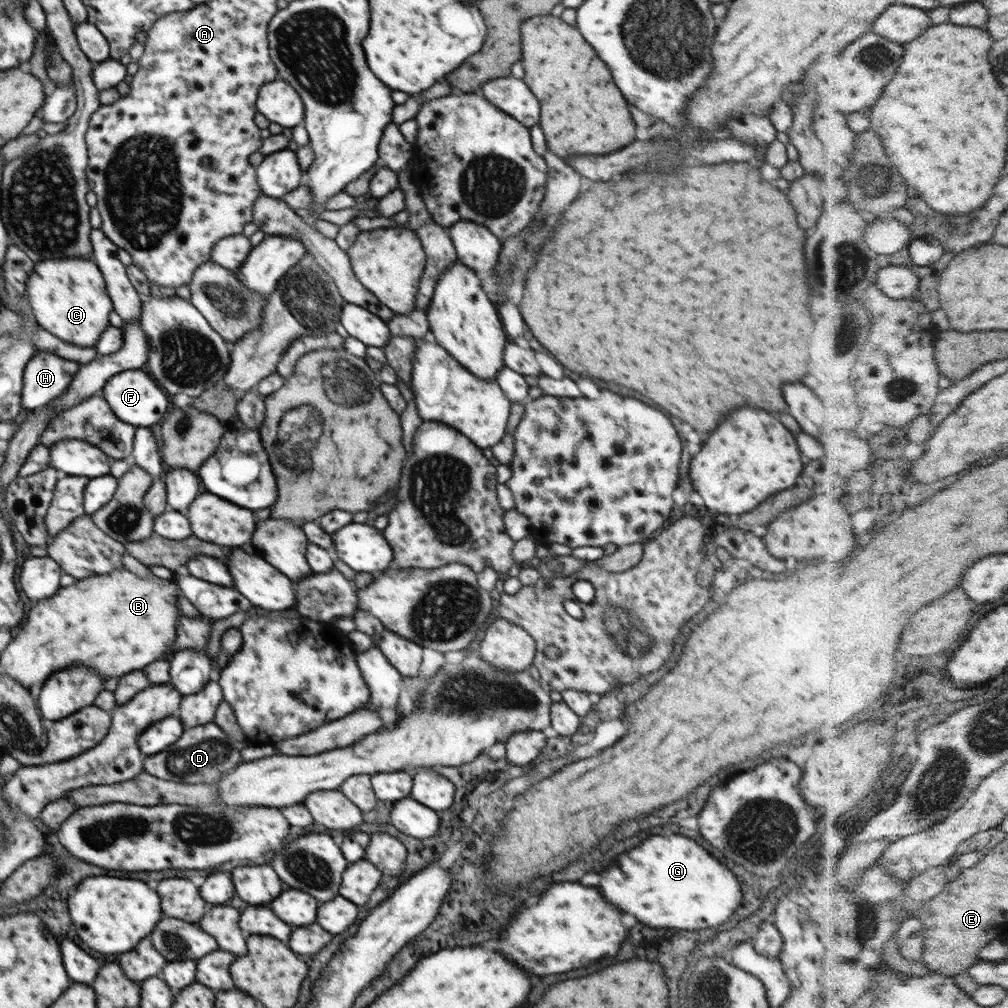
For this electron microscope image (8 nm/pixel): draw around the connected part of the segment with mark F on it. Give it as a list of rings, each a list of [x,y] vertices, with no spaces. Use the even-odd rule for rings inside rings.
[[[142,369],[124,370],[115,374],[103,386],[102,395],[110,405],[112,412],[124,422],[135,427],[151,427],[156,424],[168,410],[169,398],[160,389],[160,385],[149,372]]]

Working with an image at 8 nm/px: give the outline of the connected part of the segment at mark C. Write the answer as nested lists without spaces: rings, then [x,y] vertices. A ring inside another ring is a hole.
[[[64,258],[38,262],[28,278],[26,290],[28,290],[27,301],[36,322],[56,338],[73,346],[95,347],[101,334],[110,326],[108,314],[114,310],[113,302],[106,290],[104,276],[93,259]]]

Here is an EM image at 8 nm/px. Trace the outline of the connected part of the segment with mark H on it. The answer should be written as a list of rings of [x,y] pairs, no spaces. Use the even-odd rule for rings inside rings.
[[[37,351],[23,370],[21,405],[24,413],[48,405],[65,394],[81,364]]]

